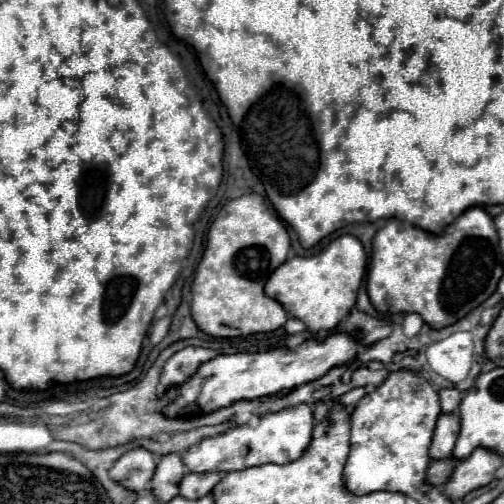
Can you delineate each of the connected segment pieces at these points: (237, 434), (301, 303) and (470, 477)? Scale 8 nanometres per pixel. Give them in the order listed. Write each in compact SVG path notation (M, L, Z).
M299 404L279 412L265 414L257 428L233 428L217 438L205 438L195 448L181 454L181 462L191 474L211 474L211 472L239 472L249 466L261 464L285 464L301 458L309 450L313 434L313 410L309 404Z
M339 236L325 250L309 258L291 258L283 262L267 280L265 294L281 302L291 318L301 320L311 332L335 330L335 326L355 306L357 290L361 286L367 266L367 256L355 236Z
M477 448L467 460L461 460L455 466L451 478L443 486L443 494L451 502L461 502L469 492L487 486L501 462L503 456L485 448Z

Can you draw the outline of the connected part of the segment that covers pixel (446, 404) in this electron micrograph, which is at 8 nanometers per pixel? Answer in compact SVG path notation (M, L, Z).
M445 388L439 392L439 398L441 398L441 412L453 414L461 402L461 392L457 388Z

